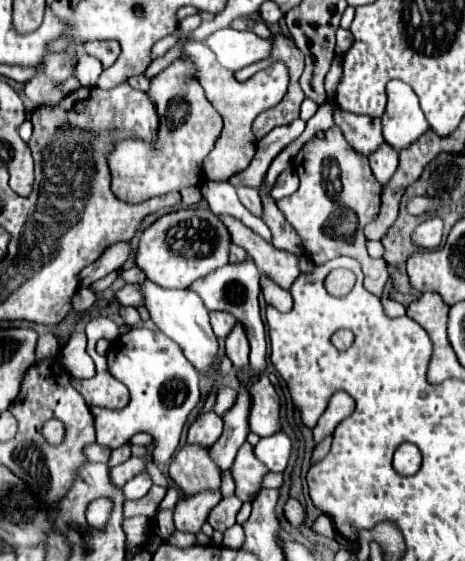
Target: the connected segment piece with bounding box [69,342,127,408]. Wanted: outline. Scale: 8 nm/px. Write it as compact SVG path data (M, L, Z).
M95 342L87 344L87 352L97 366L95 378L79 380L71 376L69 382L77 392L81 392L81 396L91 408L123 408L127 404L127 388L107 372L107 360L95 352Z

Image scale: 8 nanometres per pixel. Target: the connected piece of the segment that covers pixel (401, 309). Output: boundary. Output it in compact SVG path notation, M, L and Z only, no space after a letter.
M383 296L381 302L383 302L383 310L385 310L387 316L405 316L405 306L401 306L399 302L395 302L387 296Z

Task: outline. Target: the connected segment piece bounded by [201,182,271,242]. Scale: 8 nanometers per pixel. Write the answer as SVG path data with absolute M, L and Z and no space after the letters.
M205 182L201 186L201 194L203 194L203 198L207 198L209 208L215 214L229 214L229 216L241 220L247 228L251 228L263 240L271 242L271 232L269 232L267 224L261 218L249 214L249 210L245 206L241 206L235 186L231 182Z

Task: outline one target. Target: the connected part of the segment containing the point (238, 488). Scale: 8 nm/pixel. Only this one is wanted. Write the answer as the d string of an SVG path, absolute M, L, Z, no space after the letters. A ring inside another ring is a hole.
M245 442L237 452L235 464L231 468L231 476L235 480L235 496L241 498L243 502L253 500L261 490L261 480L267 472L269 472L267 466L255 458L253 446Z

